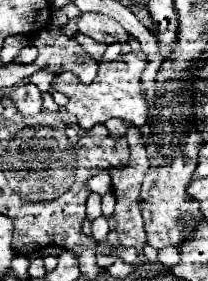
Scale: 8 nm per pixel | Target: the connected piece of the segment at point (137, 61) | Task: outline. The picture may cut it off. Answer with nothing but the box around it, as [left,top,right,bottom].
[53,53,149,130]

